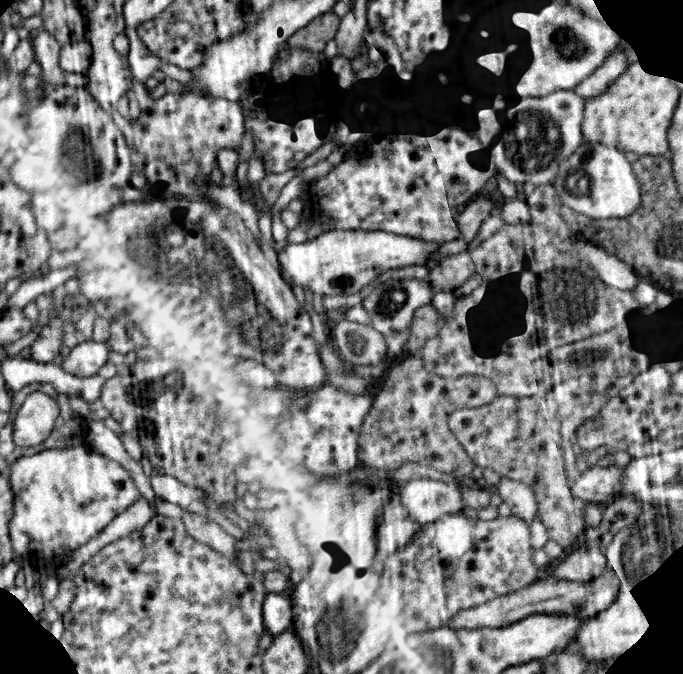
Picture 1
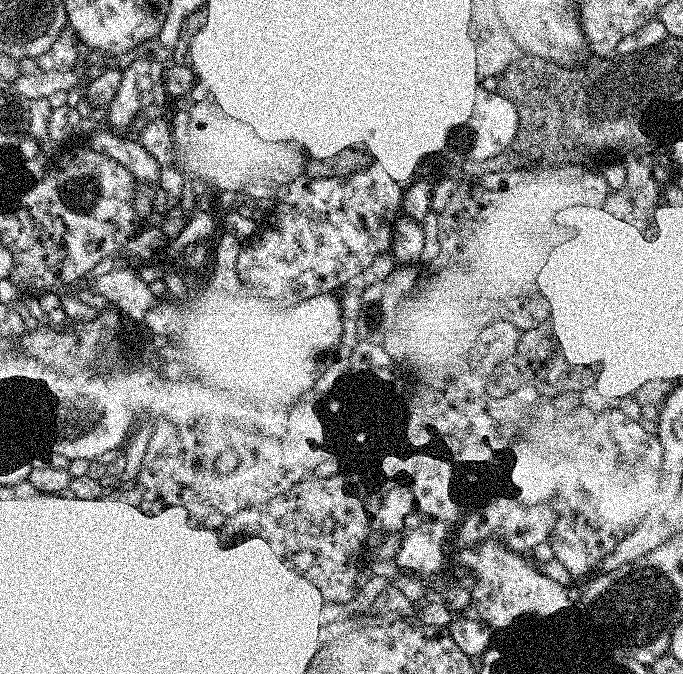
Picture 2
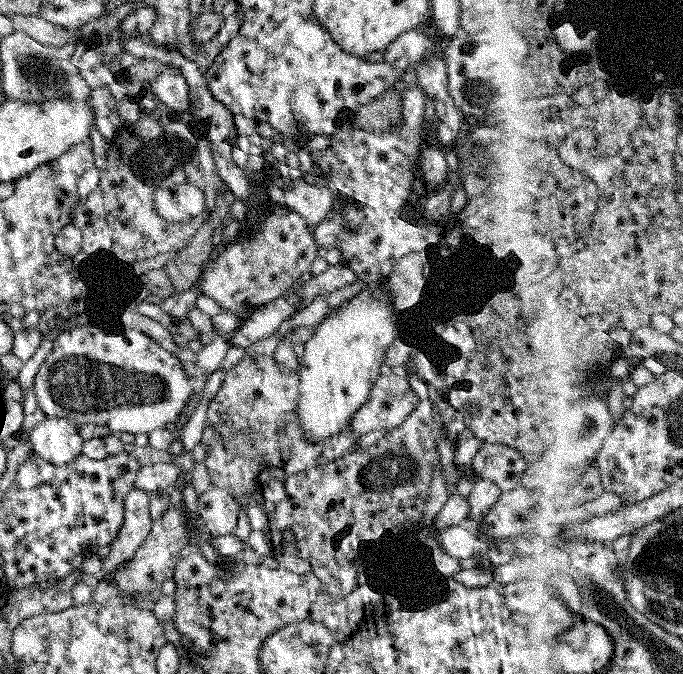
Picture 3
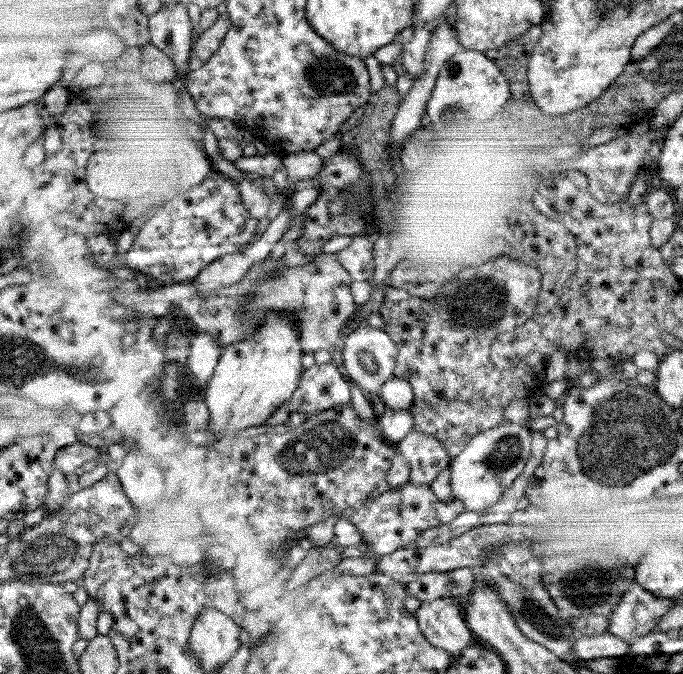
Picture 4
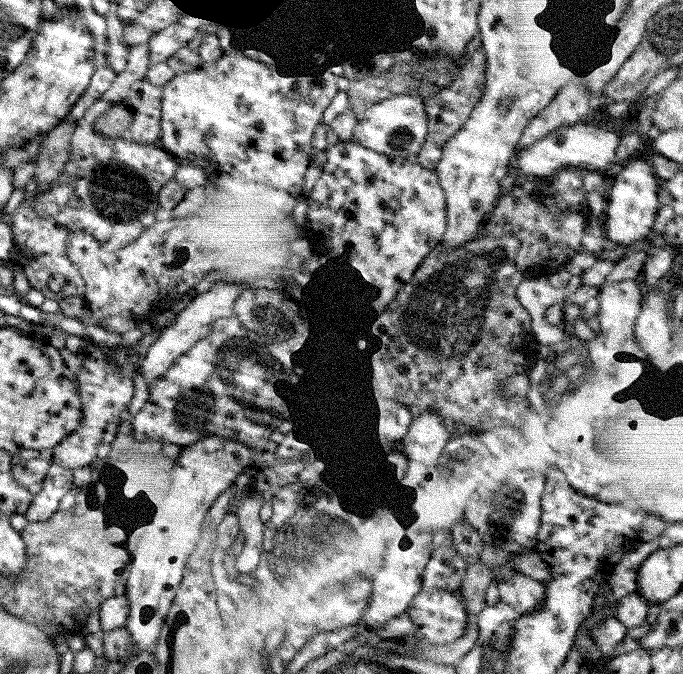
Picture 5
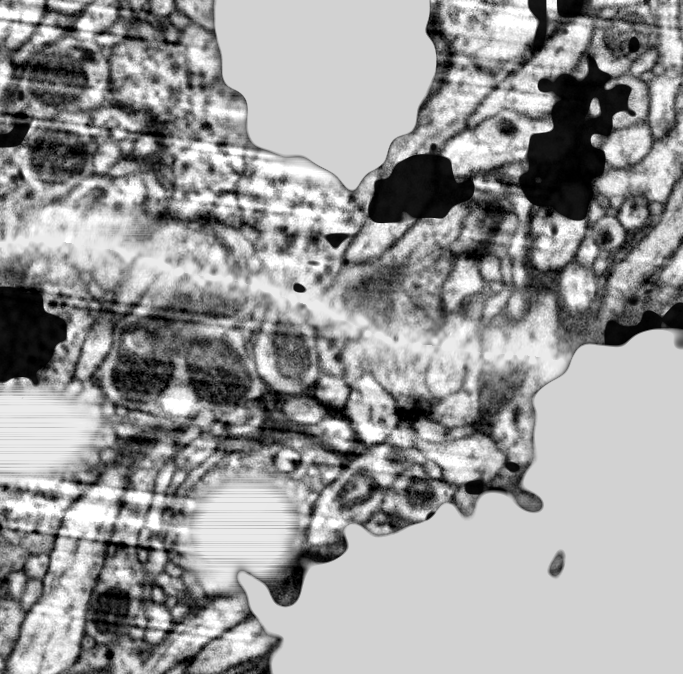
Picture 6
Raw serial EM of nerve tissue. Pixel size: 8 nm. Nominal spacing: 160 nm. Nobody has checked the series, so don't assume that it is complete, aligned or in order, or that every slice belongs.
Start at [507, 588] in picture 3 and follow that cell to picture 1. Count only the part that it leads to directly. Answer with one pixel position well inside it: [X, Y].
[277, 612]

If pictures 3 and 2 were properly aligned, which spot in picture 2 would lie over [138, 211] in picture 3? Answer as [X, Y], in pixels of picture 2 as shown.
[70, 237]

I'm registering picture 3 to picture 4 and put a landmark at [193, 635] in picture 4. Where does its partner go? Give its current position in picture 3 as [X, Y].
[279, 645]

